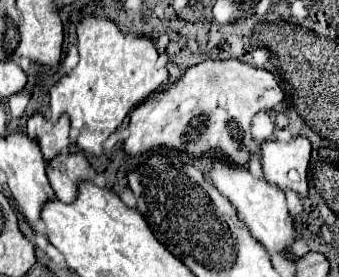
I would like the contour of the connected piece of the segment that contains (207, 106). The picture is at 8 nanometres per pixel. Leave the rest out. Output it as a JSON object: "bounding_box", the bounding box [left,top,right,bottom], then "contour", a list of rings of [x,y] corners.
{"bounding_box":[123,58,285,166],"contour":[[[235,58],[205,60],[201,64],[195,64],[169,90],[151,96],[149,100],[145,100],[141,106],[137,106],[131,112],[131,120],[127,126],[129,136],[123,142],[123,152],[127,156],[127,164],[135,166],[143,154],[153,152],[157,148],[167,148],[167,150],[179,150],[179,152],[186,151],[187,156],[191,156],[191,158],[219,154],[219,156],[231,160],[231,164],[245,166],[249,162],[251,152],[243,144],[249,144],[253,140],[251,120],[255,118],[257,112],[279,110],[283,100],[285,100],[285,94],[283,94],[281,86],[277,84],[277,78],[269,70],[253,68],[253,66],[249,66],[241,60],[235,60]]]}

